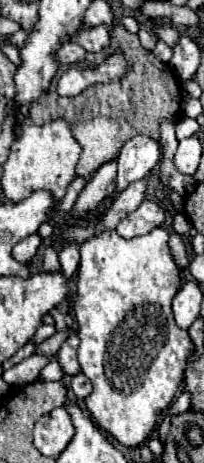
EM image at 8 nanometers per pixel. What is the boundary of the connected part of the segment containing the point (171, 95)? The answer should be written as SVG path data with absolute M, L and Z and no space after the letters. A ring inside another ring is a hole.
M114 26L112 36L114 36L114 54L124 54L124 58L128 58L130 64L130 70L128 74L124 74L124 78L112 84L88 86L88 90L82 90L78 96L72 98L58 96L56 82L52 82L48 92L42 94L36 104L32 104L30 112L30 120L36 126L48 124L50 120L56 118L64 118L72 126L72 134L76 142L80 142L82 146L80 162L76 164L76 174L86 180L104 162L116 158L124 142L128 142L136 134L148 134L150 138L158 138L162 120L180 118L182 90L170 66L160 62L152 52L144 50L140 46L138 36L126 32L122 26Z

